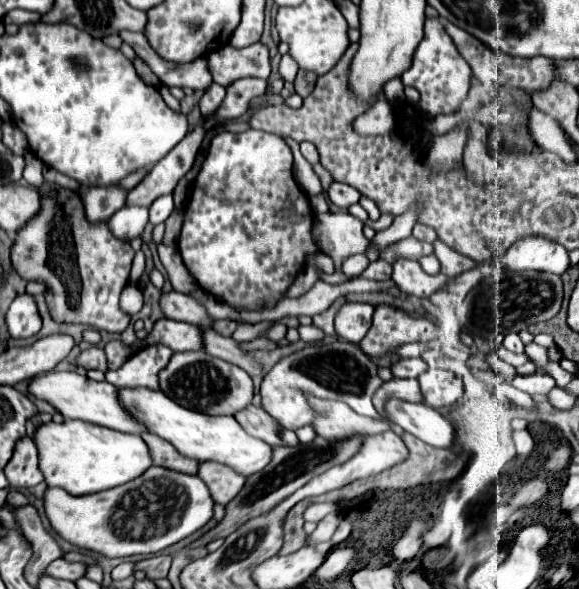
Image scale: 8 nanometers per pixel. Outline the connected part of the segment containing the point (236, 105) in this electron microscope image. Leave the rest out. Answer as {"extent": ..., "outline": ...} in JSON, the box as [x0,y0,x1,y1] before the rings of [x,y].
{"extent":[203,76,267,122],"outline":[[[255,76],[245,78],[245,80],[235,80],[233,84],[229,84],[221,106],[211,116],[207,116],[203,122],[211,120],[211,118],[235,120],[235,118],[245,116],[245,112],[249,110],[249,100],[255,96],[261,96],[265,92],[265,88],[267,88],[267,80],[261,80]]]}

